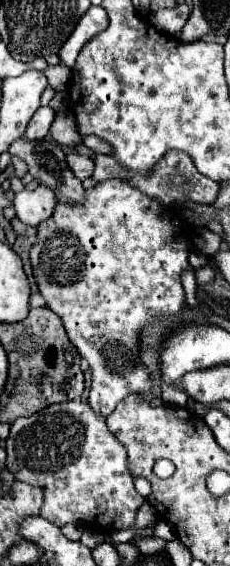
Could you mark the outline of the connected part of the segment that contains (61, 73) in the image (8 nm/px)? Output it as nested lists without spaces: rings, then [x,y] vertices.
[[[58,64],[58,66],[48,66],[46,68],[46,78],[48,78],[48,84],[54,88],[54,90],[66,90],[68,84],[70,84],[70,78],[72,78],[72,70],[64,64]]]

